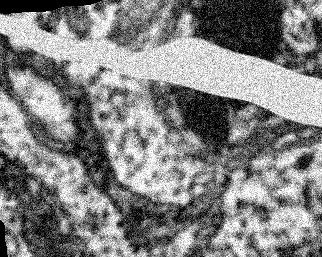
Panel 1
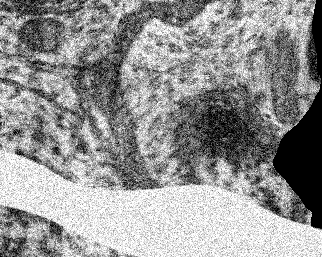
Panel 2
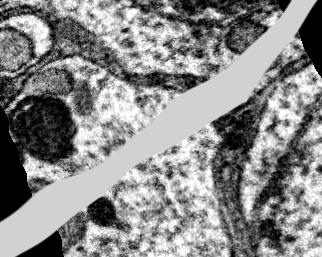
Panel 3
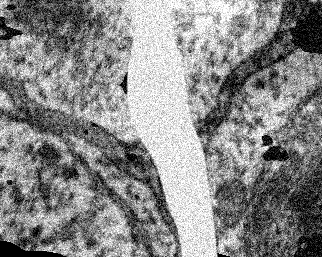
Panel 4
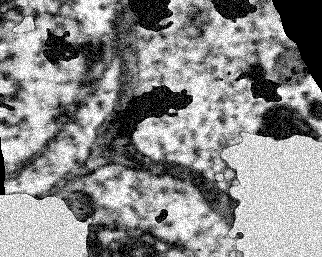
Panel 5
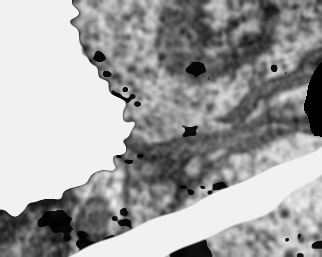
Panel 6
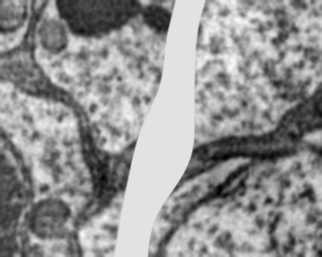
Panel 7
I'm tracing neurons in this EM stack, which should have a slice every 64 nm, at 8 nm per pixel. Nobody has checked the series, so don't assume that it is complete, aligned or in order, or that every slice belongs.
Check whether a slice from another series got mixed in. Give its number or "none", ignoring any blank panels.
none

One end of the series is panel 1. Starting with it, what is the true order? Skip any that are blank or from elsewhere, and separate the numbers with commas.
1, 2, 6, 4, 5, 3, 7

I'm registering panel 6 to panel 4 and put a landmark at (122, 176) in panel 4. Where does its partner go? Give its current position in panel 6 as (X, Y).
(165, 182)

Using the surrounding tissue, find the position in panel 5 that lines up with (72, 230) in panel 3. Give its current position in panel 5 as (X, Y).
(288, 59)

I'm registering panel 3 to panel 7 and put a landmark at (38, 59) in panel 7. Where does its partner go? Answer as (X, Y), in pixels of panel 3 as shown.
(75, 60)

